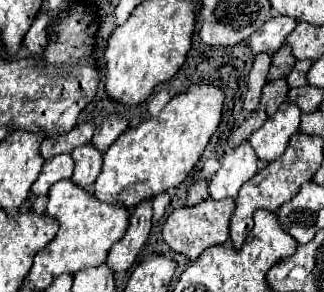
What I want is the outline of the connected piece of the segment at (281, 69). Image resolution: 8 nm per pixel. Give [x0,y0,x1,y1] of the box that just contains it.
[269,45,297,81]

